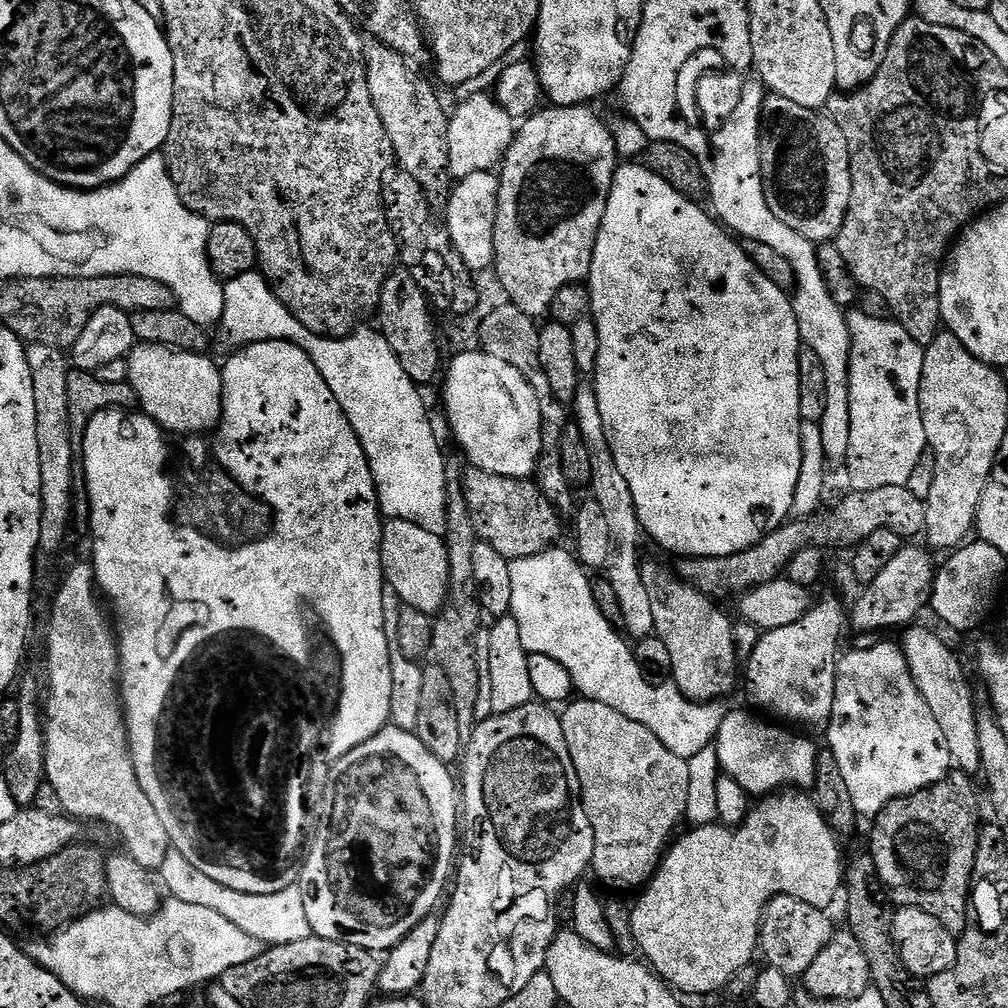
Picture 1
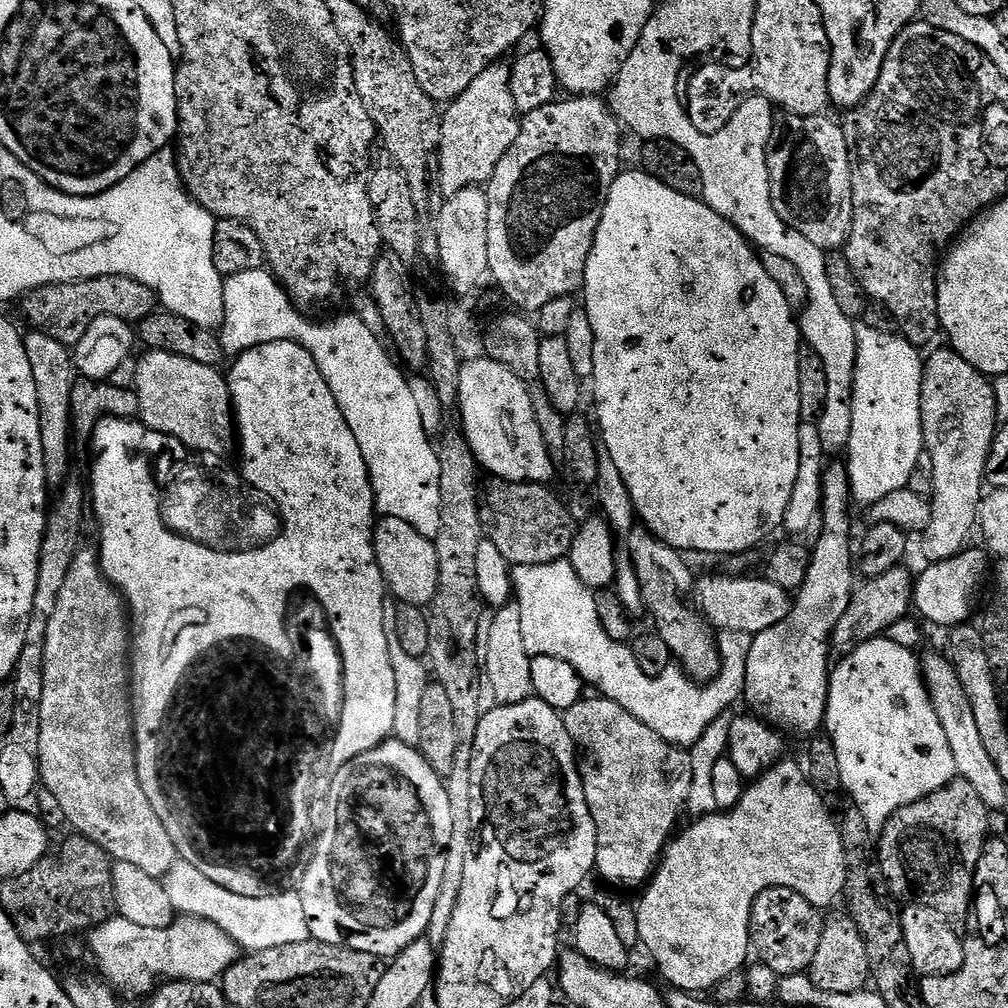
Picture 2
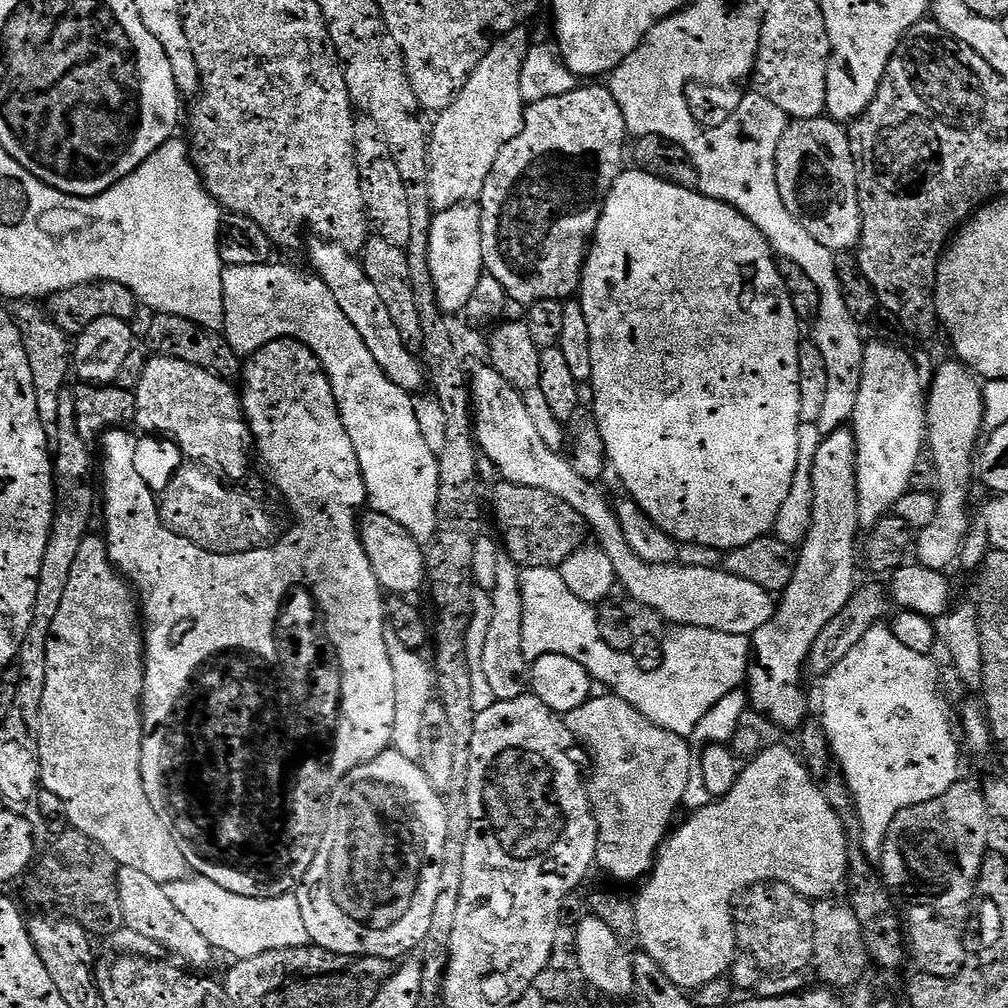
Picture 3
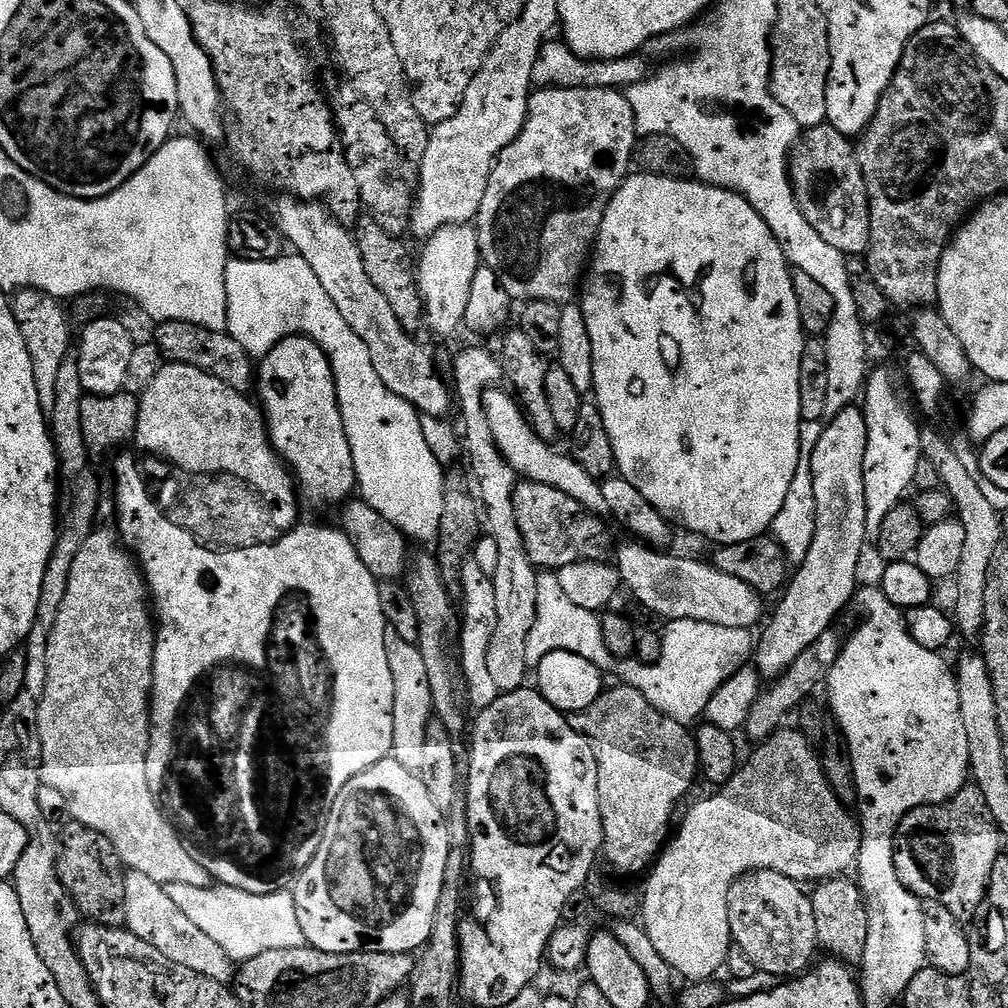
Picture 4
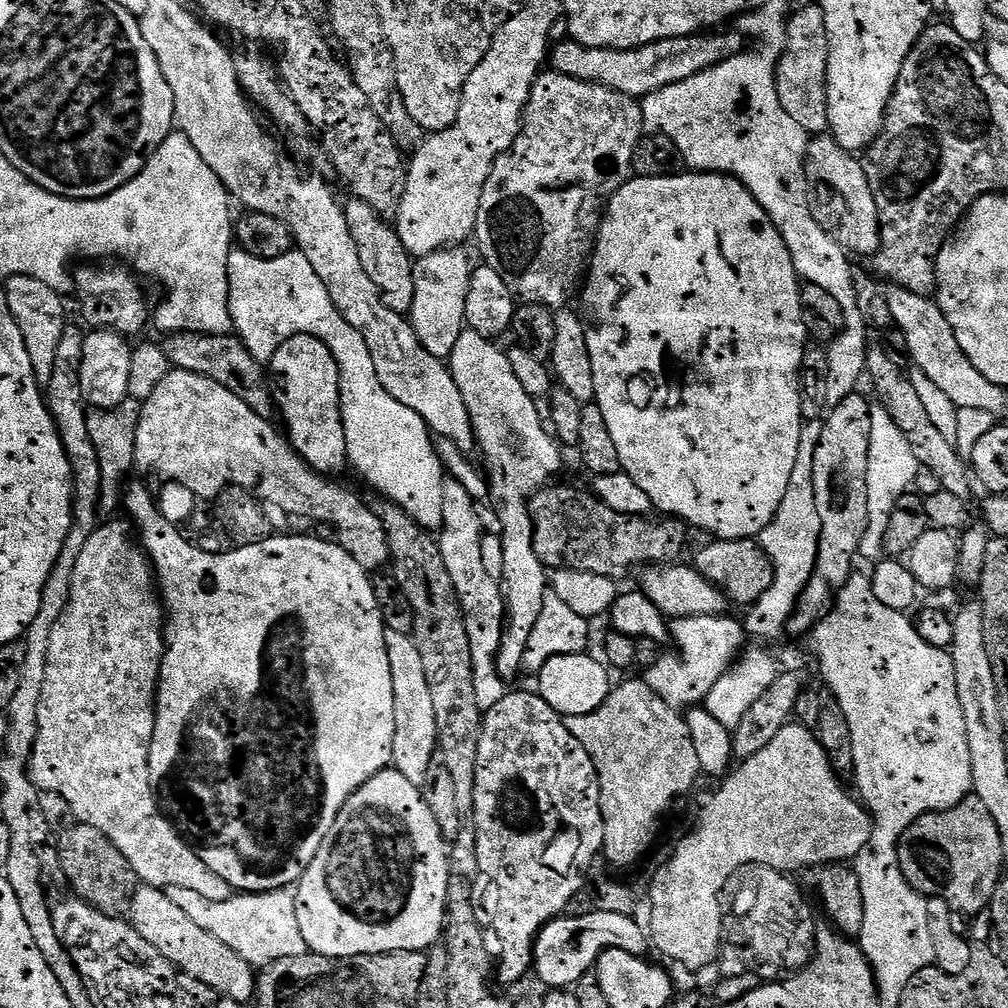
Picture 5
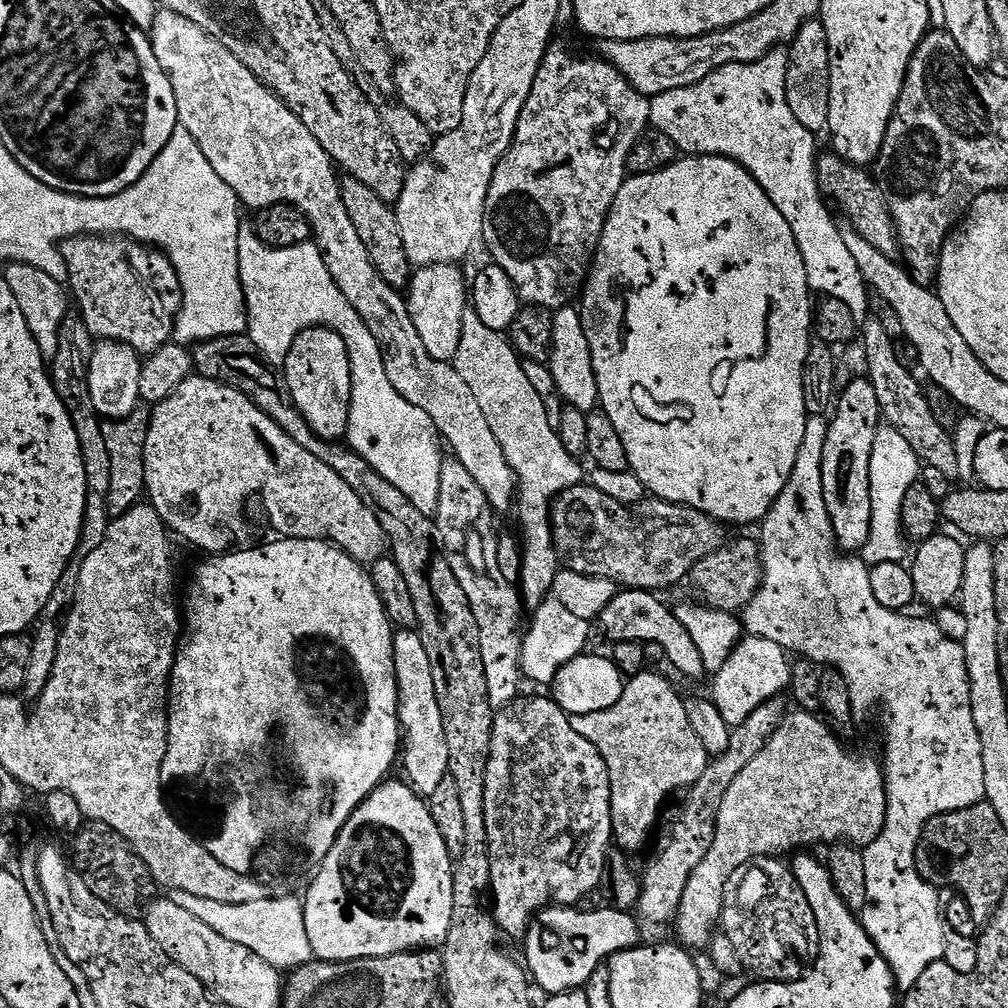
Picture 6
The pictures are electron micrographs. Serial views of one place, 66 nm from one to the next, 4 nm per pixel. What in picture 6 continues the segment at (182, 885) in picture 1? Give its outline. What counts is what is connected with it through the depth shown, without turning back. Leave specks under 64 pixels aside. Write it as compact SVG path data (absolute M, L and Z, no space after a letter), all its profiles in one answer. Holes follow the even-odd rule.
M186 890L172 892L170 898L182 910L194 914L201 922L206 922L210 930L218 930L222 938L230 938L230 942L238 942L238 946L246 946L258 958L268 964L273 964L279 970L295 970L306 964L313 963L310 938L306 938L306 924L304 922L304 905L301 897L280 896L246 902L245 904L223 904L210 902L210 898L194 898L194 894L186 894Z

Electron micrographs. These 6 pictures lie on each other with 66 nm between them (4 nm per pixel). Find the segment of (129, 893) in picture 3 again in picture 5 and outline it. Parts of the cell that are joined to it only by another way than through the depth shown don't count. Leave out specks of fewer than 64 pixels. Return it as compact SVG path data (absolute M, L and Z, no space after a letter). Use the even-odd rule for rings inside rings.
M151 886L137 887L130 909L130 923L133 928L138 930L138 934L142 934L142 938L146 938L146 942L150 942L150 946L154 946L154 950L158 950L158 954L162 954L174 967L185 972L190 978L210 986L226 998L237 1000L242 1006L247 1005L247 1000L249 1003L255 997L257 973L254 971L253 965L247 964L242 957L234 954L234 950L230 950L230 946L226 946L218 938L214 938L214 934L209 934L206 930L202 930L202 926L197 926L176 903L170 902L165 889Z

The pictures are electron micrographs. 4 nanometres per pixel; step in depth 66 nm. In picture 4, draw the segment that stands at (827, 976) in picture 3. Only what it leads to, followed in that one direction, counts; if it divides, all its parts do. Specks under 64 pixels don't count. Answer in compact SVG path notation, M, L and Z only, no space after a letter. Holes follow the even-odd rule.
M833 878L817 883L811 889L810 899L814 910L816 942L824 948L829 957L849 966L856 966L864 959L866 934L868 933L868 910L864 906L864 896L855 879Z

